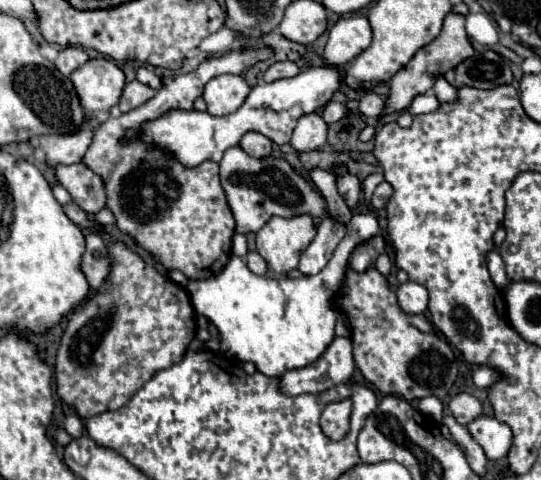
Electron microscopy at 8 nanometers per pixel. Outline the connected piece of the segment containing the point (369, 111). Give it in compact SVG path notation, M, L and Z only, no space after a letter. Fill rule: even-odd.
M365 91L361 97L359 97L359 111L365 115L365 117L373 117L373 119L379 119L381 111L383 111L383 99L373 93L373 91Z

